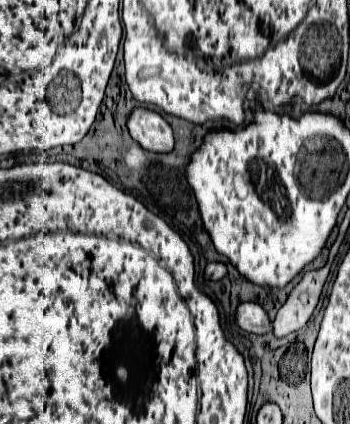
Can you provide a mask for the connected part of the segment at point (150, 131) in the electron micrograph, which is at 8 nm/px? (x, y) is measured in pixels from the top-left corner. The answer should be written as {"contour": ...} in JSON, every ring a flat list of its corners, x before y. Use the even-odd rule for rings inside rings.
{"contour":[[135,108,127,116,127,130,131,138,145,150,151,150,151,152,171,152,173,150,173,130,153,110]]}

